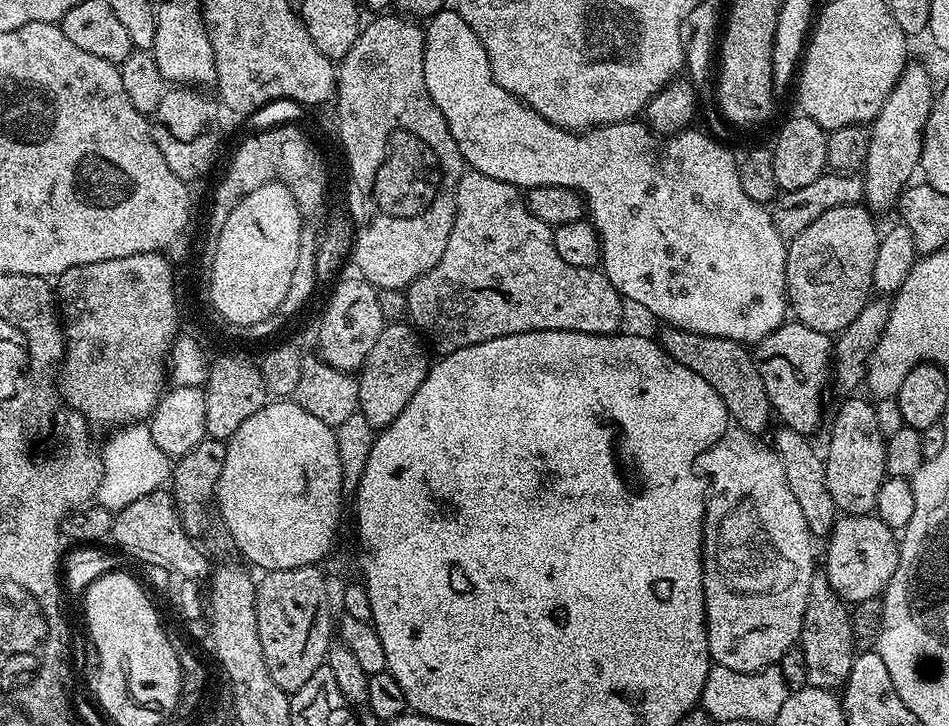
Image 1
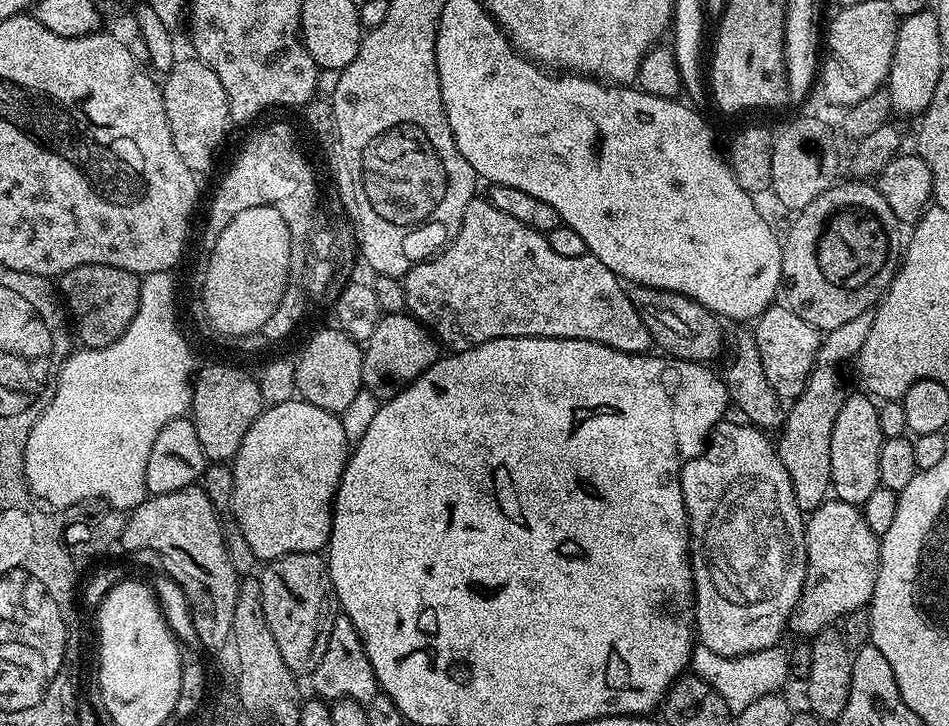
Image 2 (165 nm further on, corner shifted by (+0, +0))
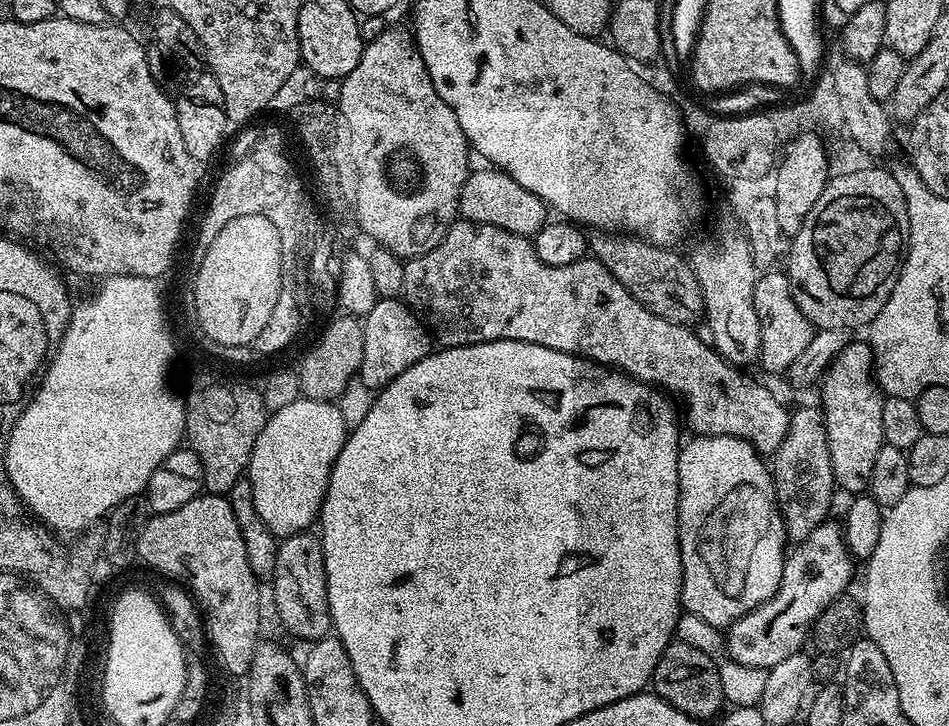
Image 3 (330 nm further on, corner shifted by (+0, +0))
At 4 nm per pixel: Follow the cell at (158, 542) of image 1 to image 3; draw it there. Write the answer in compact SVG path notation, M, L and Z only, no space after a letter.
M201 494L193 498L190 502L186 502L186 506L178 506L178 510L170 510L169 512L157 512L149 515L144 522L144 529L138 534L138 542L136 543L136 555L145 565L154 567L155 569L163 569L170 577L188 577L190 586L196 588L199 592L199 601L202 606L202 616L204 616L204 624L208 627L208 640L213 653L217 652L222 646L232 646L232 652L236 652L236 678L243 677L247 673L251 664L251 656L260 635L260 589L261 585L250 568L250 561L246 554L246 542L243 541L242 530L239 529L237 518L235 518L234 510L231 509L229 497L224 494Z

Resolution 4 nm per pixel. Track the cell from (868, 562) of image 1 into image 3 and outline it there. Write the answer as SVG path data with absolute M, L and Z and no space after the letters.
M825 522L818 525L796 548L784 558L782 582L778 590L762 606L747 612L727 629L726 652L742 666L770 669L778 662L797 655L809 639L812 624L830 606L849 591L854 557L844 540L844 529L839 523Z

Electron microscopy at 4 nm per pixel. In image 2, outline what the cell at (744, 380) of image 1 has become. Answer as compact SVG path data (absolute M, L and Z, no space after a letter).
M632 286L627 293L638 310L641 322L652 335L653 345L661 353L677 360L697 362L712 362L716 355L716 359L721 355L726 332L720 329L721 317L706 310L706 306L683 296L681 292L663 292L661 288Z

